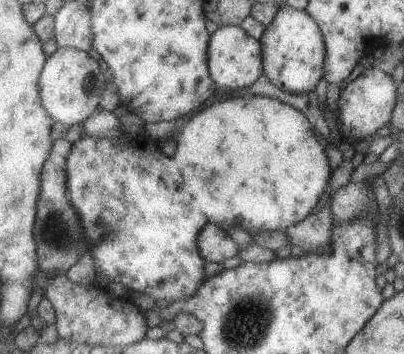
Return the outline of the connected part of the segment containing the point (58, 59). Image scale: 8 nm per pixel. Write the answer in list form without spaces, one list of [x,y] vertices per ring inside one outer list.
[[[60,47],[45,62],[44,71],[40,79],[41,95],[44,99],[45,109],[53,116],[53,119],[65,125],[83,124],[98,109],[99,103],[105,95],[105,89],[111,80],[105,77],[105,70],[98,59],[93,59],[93,54],[88,51]]]

